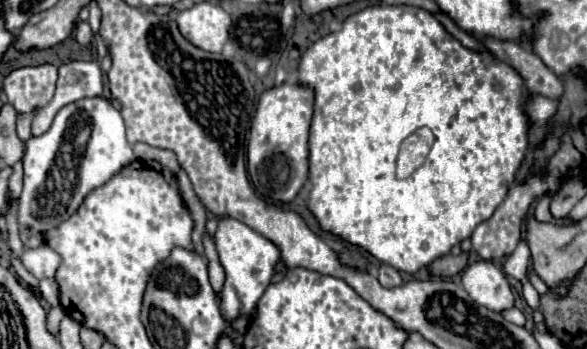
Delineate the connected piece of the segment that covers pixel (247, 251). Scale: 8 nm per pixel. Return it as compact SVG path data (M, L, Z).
M222 218L218 222L214 242L220 256L220 264L226 270L226 282L220 296L220 312L224 322L232 324L236 318L252 314L256 302L260 300L260 296L264 294L266 286L274 276L274 268L280 260L280 250L268 238L264 238L262 234L254 232L250 226L234 218Z

